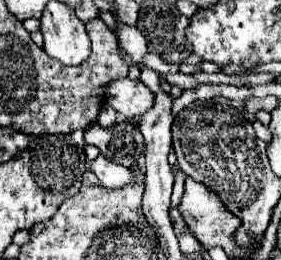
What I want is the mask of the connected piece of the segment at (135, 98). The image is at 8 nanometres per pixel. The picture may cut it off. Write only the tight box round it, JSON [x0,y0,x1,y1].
[105,77,155,119]

